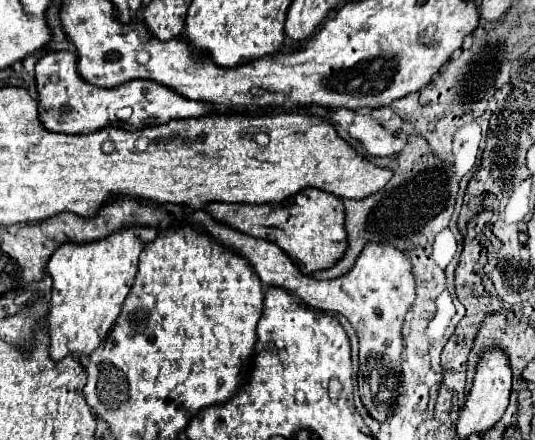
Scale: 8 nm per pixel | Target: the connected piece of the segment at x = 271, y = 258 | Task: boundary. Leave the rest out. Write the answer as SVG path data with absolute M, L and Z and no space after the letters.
M205 210L191 212L187 222L191 222L193 226L205 228L205 232L213 234L227 248L233 248L235 252L243 254L253 264L253 268L257 270L259 278L265 284L281 286L289 290L291 294L299 296L305 304L319 308L323 312L343 314L355 328L359 342L361 340L363 342L389 342L387 334L397 334L397 338L401 336L405 314L415 300L415 276L413 276L411 260L407 258L407 254L395 248L393 244L371 242L363 248L361 256L357 258L353 270L347 272L347 276L341 276L335 280L315 280L311 276L305 276L279 246L267 240L247 236L243 232L237 232L229 228L227 224L213 220Z

